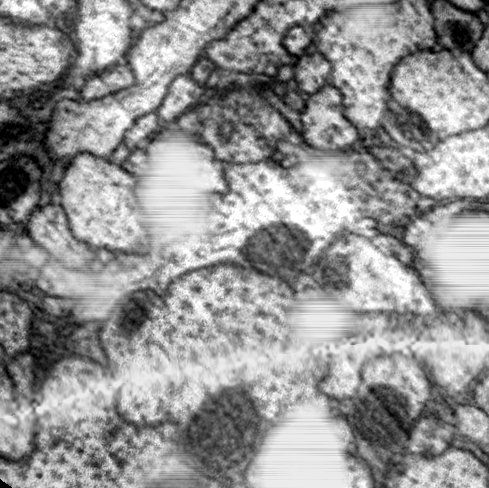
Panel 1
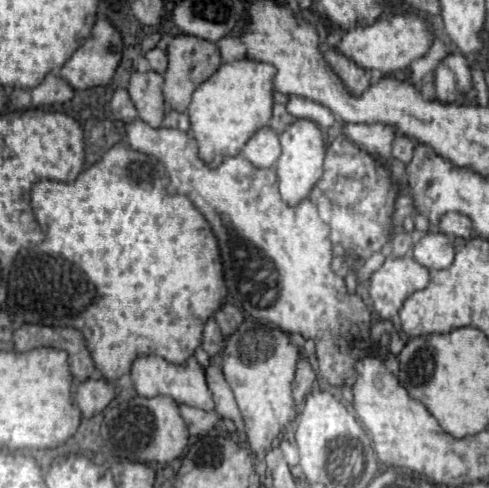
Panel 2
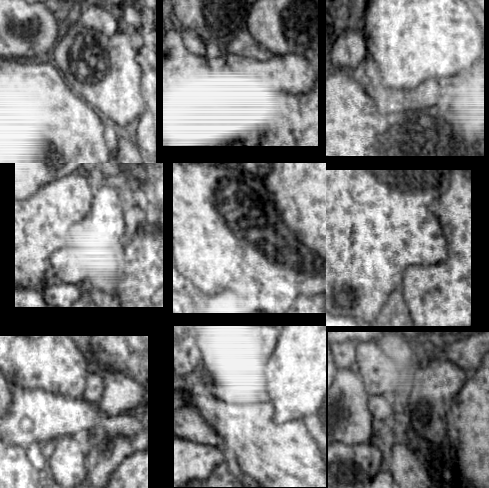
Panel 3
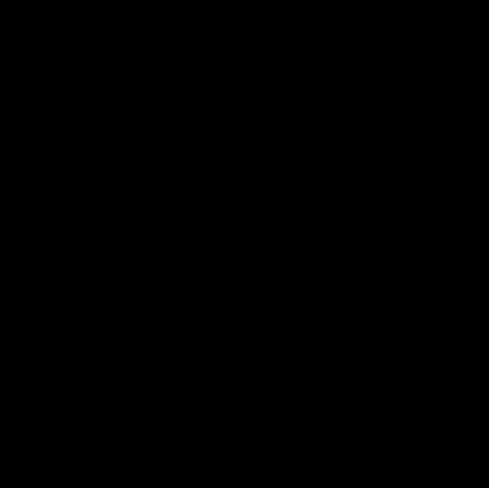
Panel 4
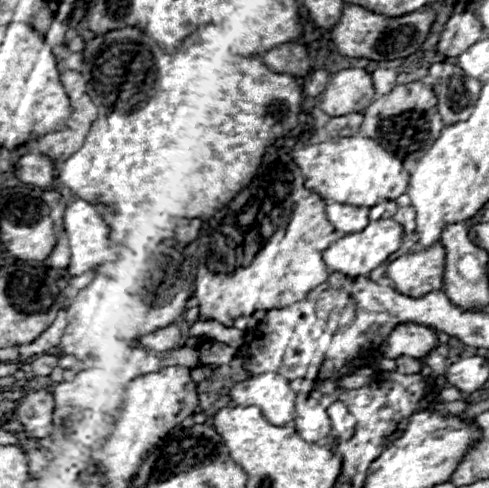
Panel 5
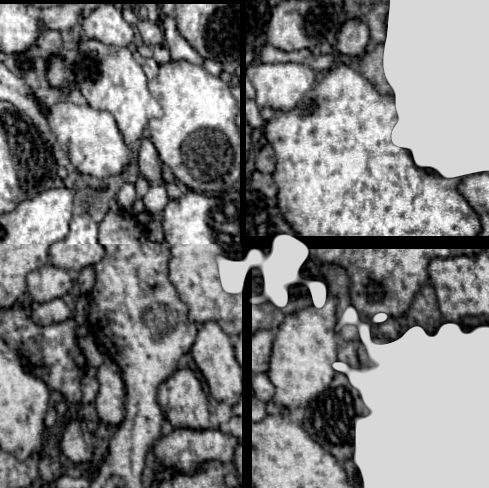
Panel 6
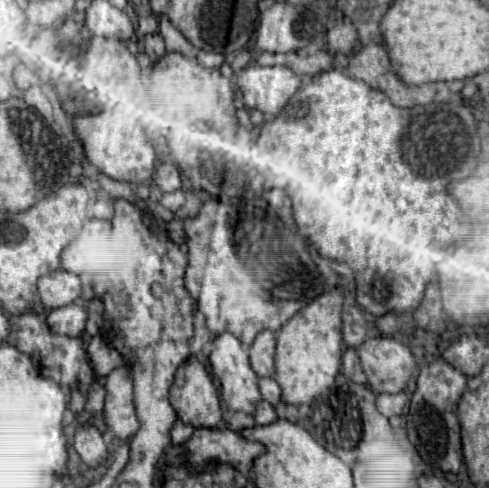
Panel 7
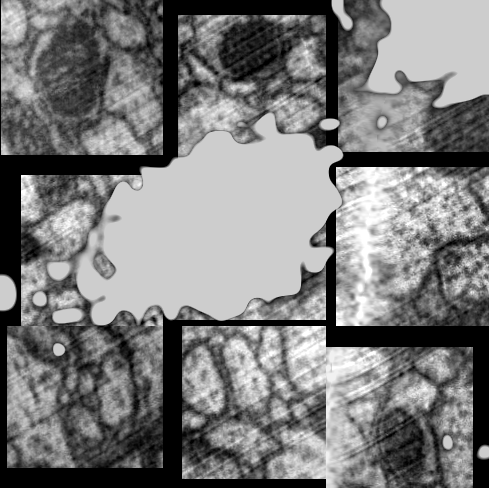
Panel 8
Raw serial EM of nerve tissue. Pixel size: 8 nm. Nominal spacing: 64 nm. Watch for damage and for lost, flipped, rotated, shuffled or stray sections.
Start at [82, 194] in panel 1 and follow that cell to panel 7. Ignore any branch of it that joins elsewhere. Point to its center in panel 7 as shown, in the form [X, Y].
[308, 359]

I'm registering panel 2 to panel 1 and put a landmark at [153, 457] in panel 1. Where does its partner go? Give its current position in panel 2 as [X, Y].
[9, 230]

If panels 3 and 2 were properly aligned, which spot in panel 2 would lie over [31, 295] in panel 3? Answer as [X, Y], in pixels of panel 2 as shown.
[483, 232]

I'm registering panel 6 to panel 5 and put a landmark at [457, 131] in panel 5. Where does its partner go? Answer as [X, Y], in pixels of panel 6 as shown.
[329, 469]

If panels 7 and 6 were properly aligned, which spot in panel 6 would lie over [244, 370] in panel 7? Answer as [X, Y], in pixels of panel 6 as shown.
[231, 365]

